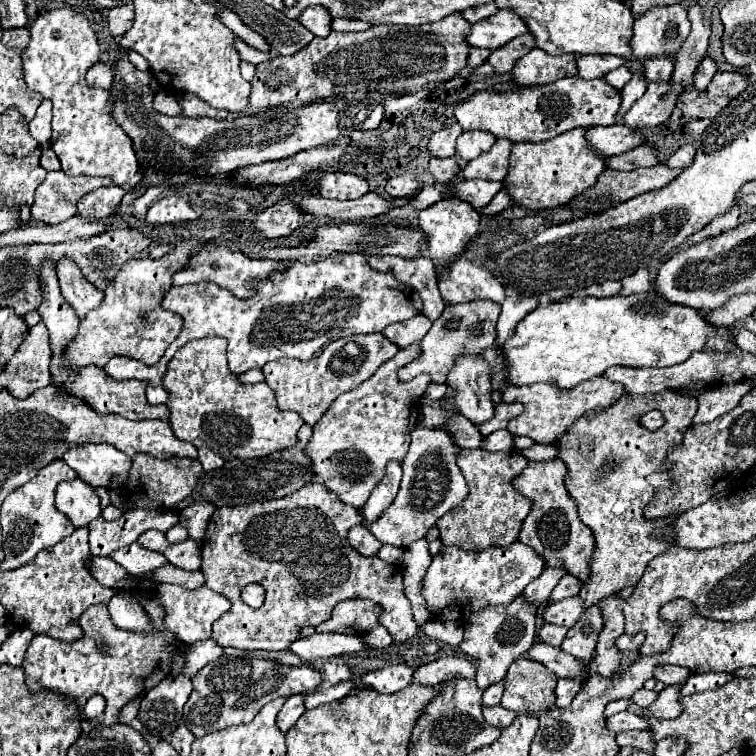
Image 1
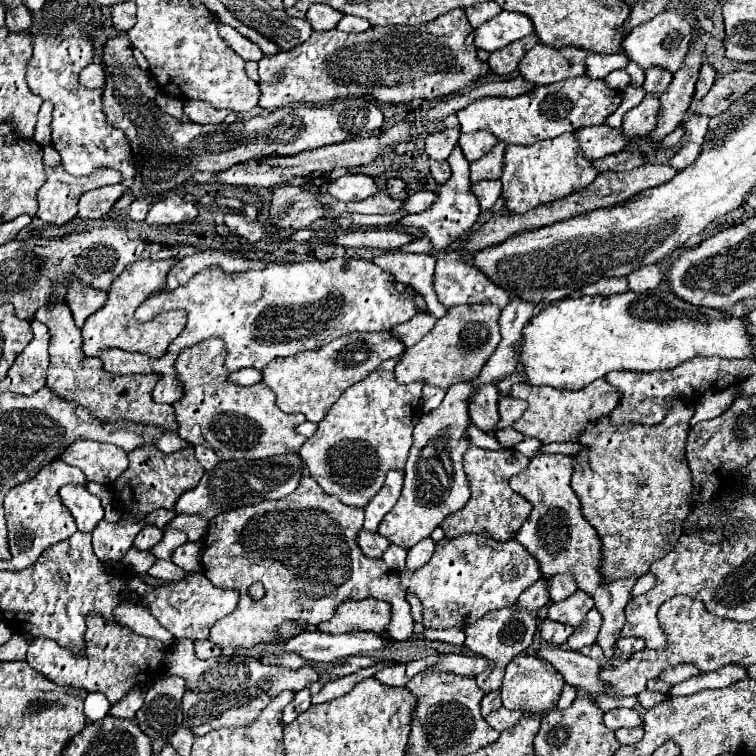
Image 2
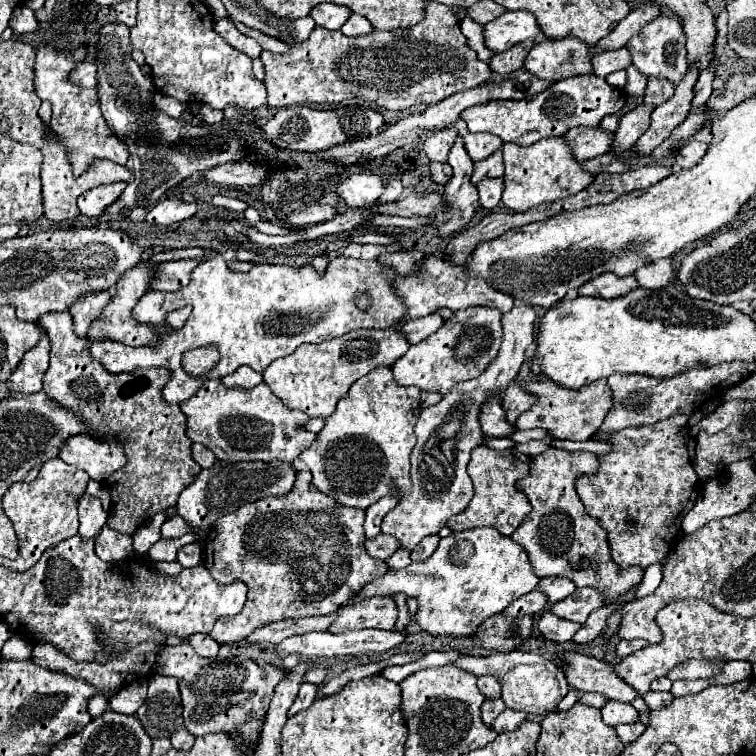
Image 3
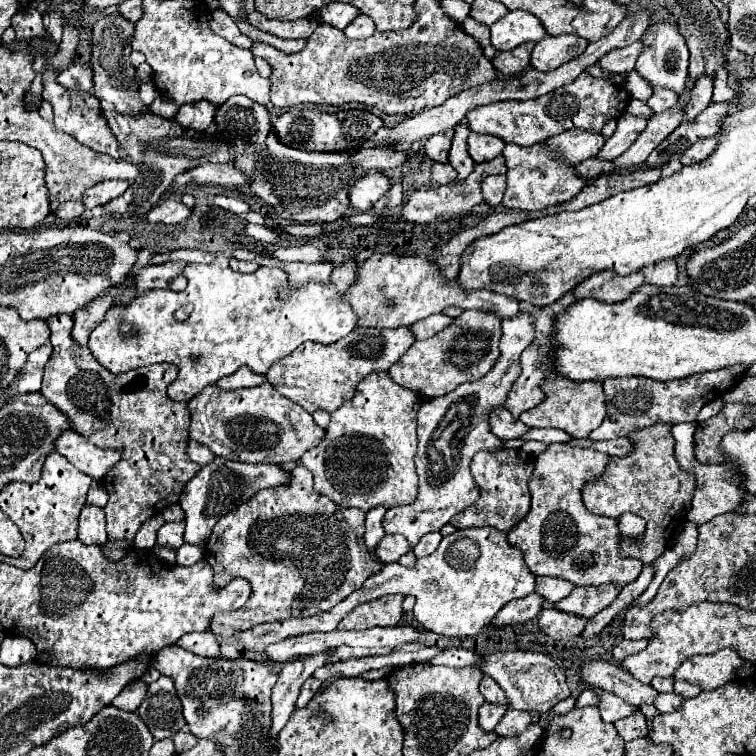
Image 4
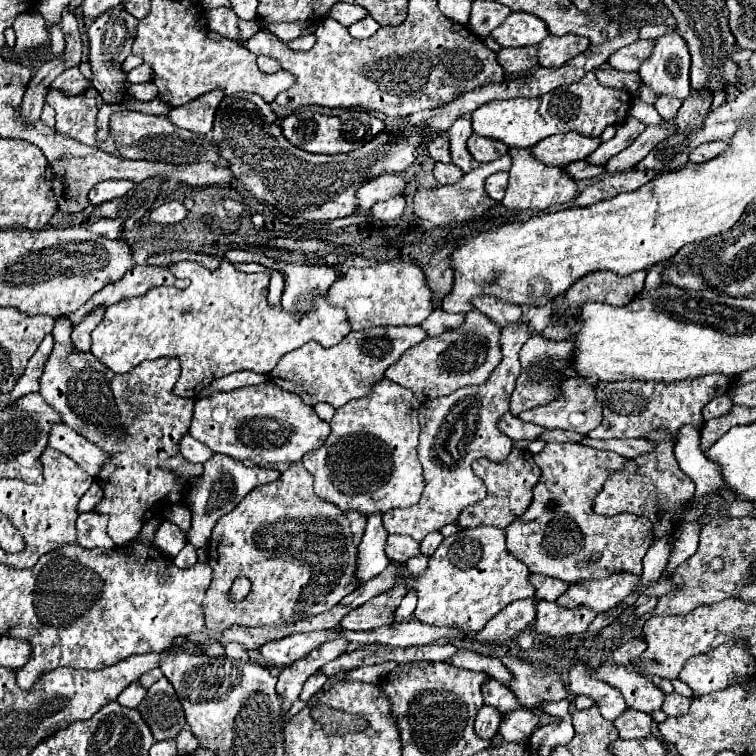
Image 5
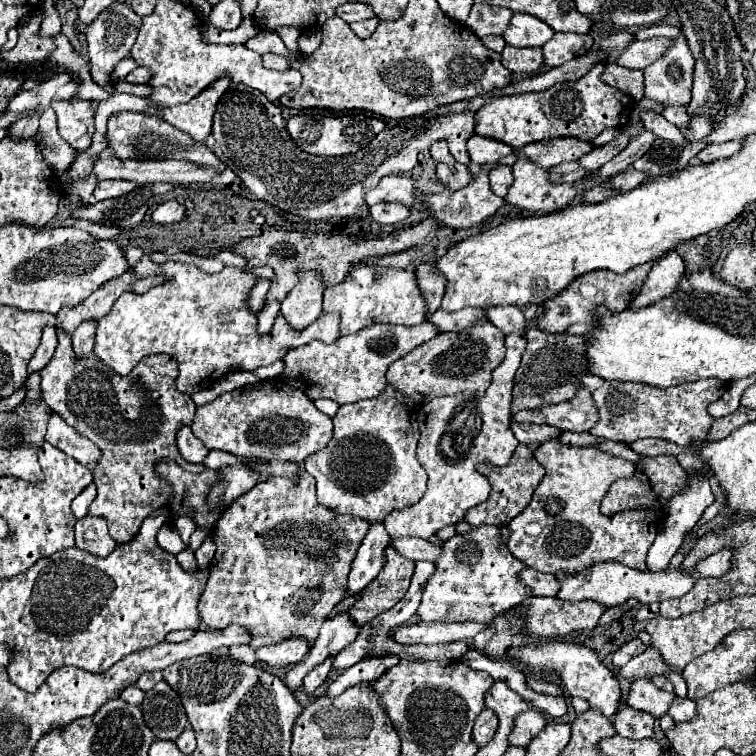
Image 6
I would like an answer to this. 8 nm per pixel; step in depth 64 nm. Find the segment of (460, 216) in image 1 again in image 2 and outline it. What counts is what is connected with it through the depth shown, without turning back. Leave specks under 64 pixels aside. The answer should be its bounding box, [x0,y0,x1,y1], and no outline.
[399,146,480,250]

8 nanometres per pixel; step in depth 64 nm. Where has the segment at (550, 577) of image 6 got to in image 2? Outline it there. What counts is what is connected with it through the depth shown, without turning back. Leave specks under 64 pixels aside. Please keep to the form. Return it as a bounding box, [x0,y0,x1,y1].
[548,576,578,602]

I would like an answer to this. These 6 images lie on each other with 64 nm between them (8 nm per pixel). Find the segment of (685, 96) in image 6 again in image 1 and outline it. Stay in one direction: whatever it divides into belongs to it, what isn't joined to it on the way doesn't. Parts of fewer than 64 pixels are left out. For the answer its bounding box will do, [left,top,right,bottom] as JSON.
[630,4,690,62]

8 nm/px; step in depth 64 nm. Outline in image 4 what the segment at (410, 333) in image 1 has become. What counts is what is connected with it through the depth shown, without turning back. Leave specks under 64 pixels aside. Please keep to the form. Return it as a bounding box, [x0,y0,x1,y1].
[410,314,452,340]

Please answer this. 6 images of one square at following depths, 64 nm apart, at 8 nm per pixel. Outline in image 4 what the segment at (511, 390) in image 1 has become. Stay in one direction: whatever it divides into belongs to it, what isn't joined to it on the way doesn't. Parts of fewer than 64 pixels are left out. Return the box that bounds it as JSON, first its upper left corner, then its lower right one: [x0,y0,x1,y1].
[518,376,606,438]

